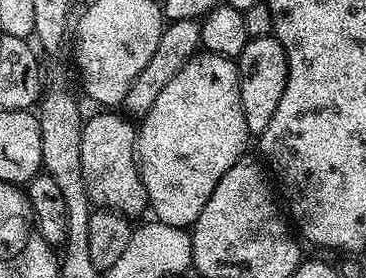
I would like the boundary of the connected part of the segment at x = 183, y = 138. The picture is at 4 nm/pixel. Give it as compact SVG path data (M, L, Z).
M200 51L177 70L173 82L161 90L157 102L143 113L141 123L137 128L137 160L141 165L150 211L154 219L169 226L190 229L201 210L205 210L205 202L209 202L209 194L213 194L225 170L248 151L249 133L245 126L245 110L241 110L238 63L212 52Z

